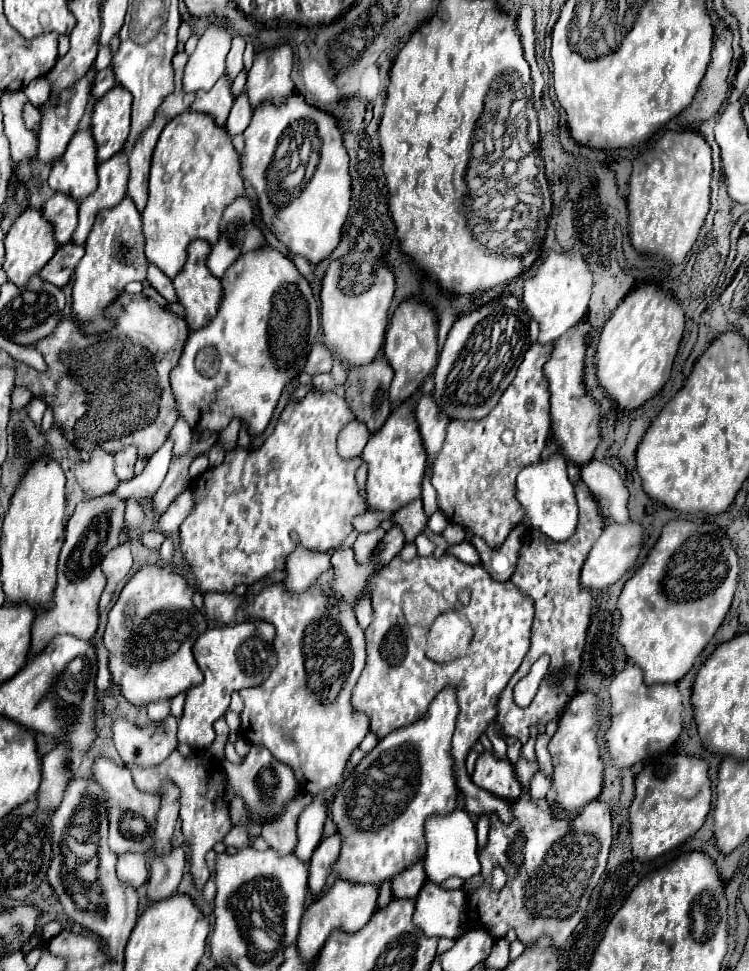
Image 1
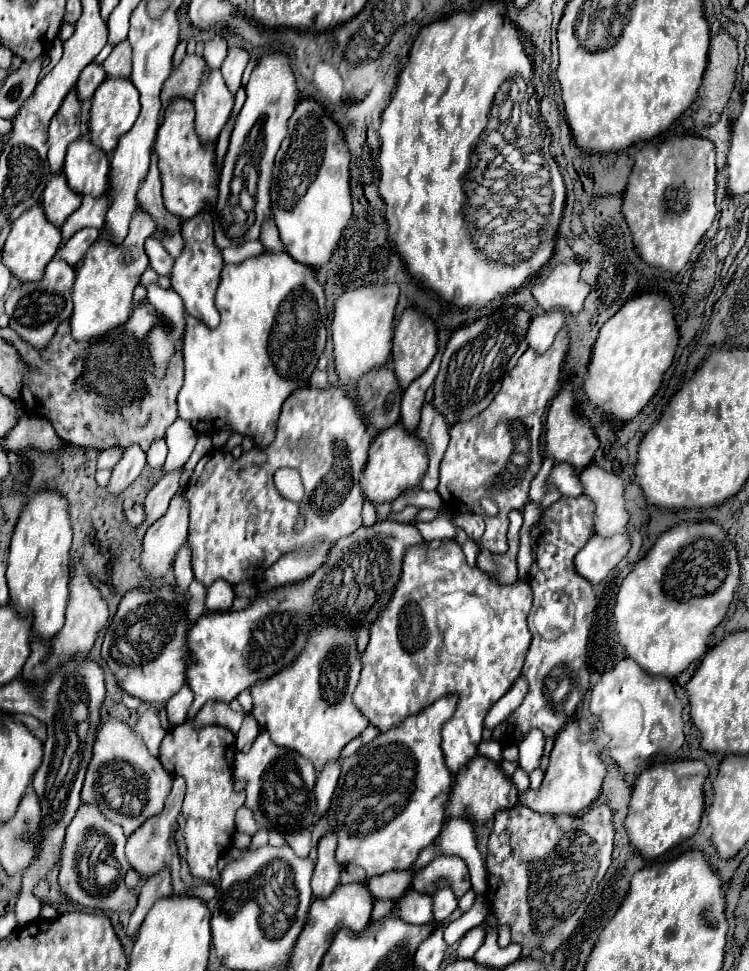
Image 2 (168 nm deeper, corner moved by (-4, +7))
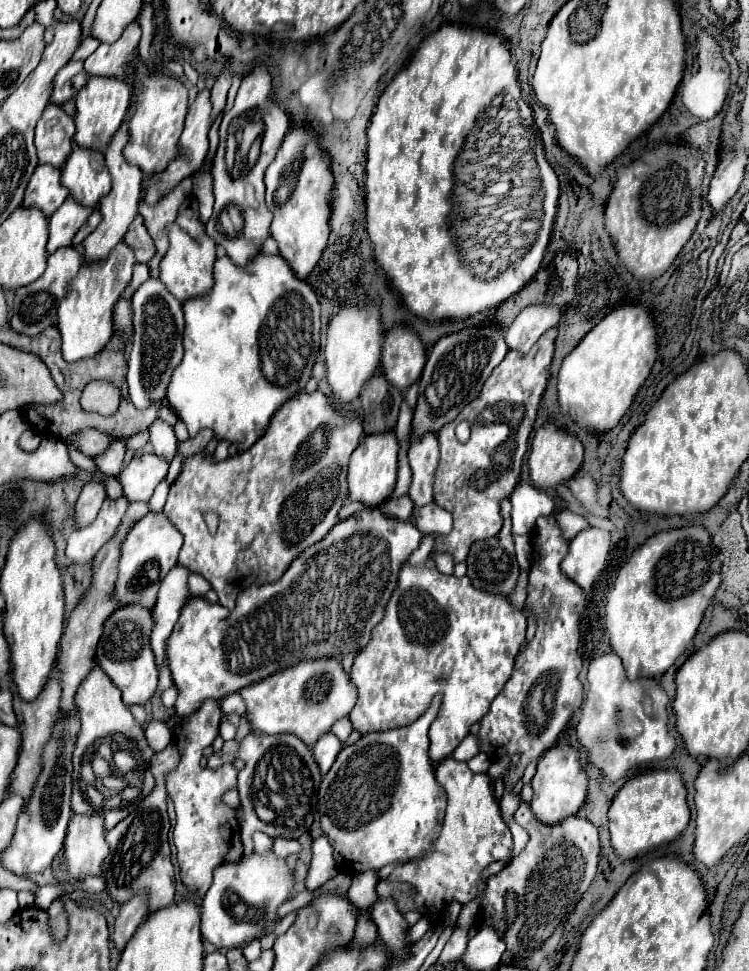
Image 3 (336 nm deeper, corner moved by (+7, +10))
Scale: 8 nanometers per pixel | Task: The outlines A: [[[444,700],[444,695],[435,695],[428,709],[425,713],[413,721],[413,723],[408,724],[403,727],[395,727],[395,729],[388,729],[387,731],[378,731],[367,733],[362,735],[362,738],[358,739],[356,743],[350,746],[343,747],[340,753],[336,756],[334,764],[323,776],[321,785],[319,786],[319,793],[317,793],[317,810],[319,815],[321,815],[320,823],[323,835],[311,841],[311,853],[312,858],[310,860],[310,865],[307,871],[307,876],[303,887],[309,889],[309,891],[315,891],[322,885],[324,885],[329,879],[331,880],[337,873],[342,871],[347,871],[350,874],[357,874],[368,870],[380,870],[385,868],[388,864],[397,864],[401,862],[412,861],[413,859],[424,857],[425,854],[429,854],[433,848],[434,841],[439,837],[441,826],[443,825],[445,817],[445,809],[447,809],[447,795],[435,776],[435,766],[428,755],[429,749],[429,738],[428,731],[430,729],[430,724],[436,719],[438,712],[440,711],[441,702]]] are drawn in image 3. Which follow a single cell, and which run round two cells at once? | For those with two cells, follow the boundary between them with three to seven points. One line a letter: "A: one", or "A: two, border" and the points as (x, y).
A: two, border (323, 835), (325, 834), (330, 839), (333, 847), (334, 861), (341, 869)

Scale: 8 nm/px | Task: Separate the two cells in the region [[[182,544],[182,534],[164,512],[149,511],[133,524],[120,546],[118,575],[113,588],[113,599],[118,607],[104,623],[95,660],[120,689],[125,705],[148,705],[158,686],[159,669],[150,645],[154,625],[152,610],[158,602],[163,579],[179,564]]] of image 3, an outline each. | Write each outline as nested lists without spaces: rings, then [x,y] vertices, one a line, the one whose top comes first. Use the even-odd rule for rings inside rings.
[[[149,511],[145,517],[133,524],[120,546],[118,575],[113,588],[113,599],[119,608],[140,604],[154,610],[158,602],[163,579],[175,565],[179,564],[179,552],[184,538],[178,528],[165,517],[163,511]]]
[[[140,604],[117,607],[104,623],[95,655],[96,664],[120,689],[125,705],[148,705],[158,686],[159,669],[150,645],[153,625],[152,610]]]

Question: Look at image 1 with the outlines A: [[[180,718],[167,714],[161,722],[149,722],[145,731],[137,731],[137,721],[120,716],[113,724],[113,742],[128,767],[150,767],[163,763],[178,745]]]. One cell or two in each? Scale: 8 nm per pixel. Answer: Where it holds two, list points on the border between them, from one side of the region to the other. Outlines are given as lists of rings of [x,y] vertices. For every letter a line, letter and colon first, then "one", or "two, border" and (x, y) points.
A: one

